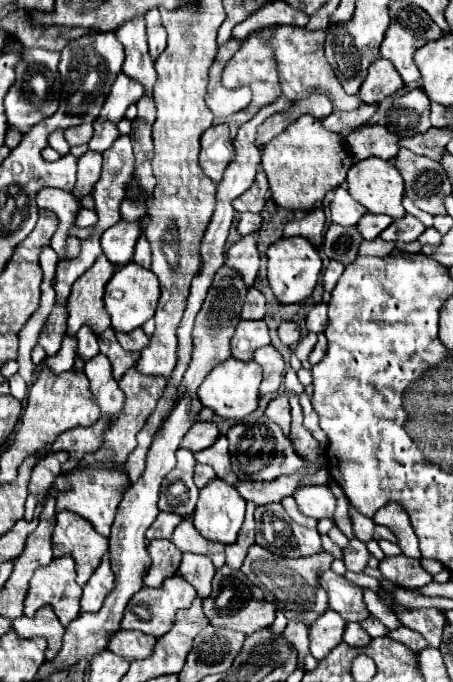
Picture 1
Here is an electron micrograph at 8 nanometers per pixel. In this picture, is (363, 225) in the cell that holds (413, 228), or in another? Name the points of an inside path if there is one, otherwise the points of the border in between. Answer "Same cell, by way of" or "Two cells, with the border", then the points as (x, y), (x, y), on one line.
Two cells, with the border (381, 236), (381, 233), (387, 227), (389, 227), (389, 225), (394, 220)

